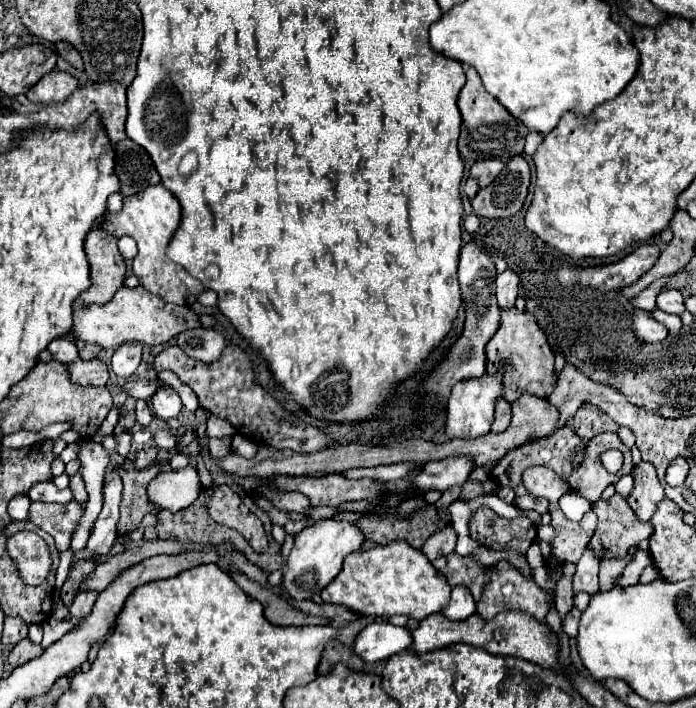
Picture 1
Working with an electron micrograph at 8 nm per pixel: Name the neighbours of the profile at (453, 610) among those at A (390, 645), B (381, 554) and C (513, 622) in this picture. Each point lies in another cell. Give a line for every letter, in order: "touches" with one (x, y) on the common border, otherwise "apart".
A: apart
B: touches (449, 599)
C: touches (457, 620)

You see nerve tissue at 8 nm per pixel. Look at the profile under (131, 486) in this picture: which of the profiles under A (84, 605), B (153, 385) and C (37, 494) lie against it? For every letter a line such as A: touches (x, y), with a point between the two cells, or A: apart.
A: apart
B: apart
C: apart

